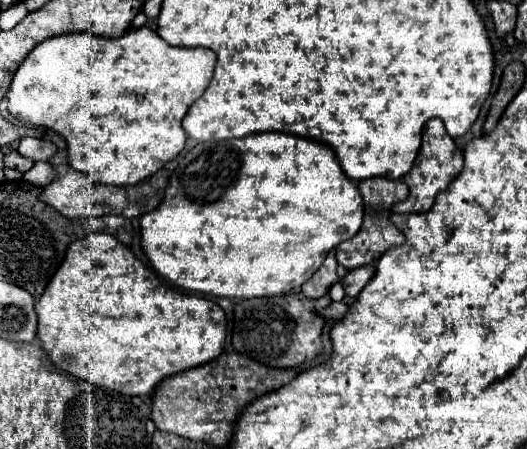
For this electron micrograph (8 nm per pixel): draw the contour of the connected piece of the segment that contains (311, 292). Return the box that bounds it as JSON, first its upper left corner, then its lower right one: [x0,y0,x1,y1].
[301,251,339,299]

